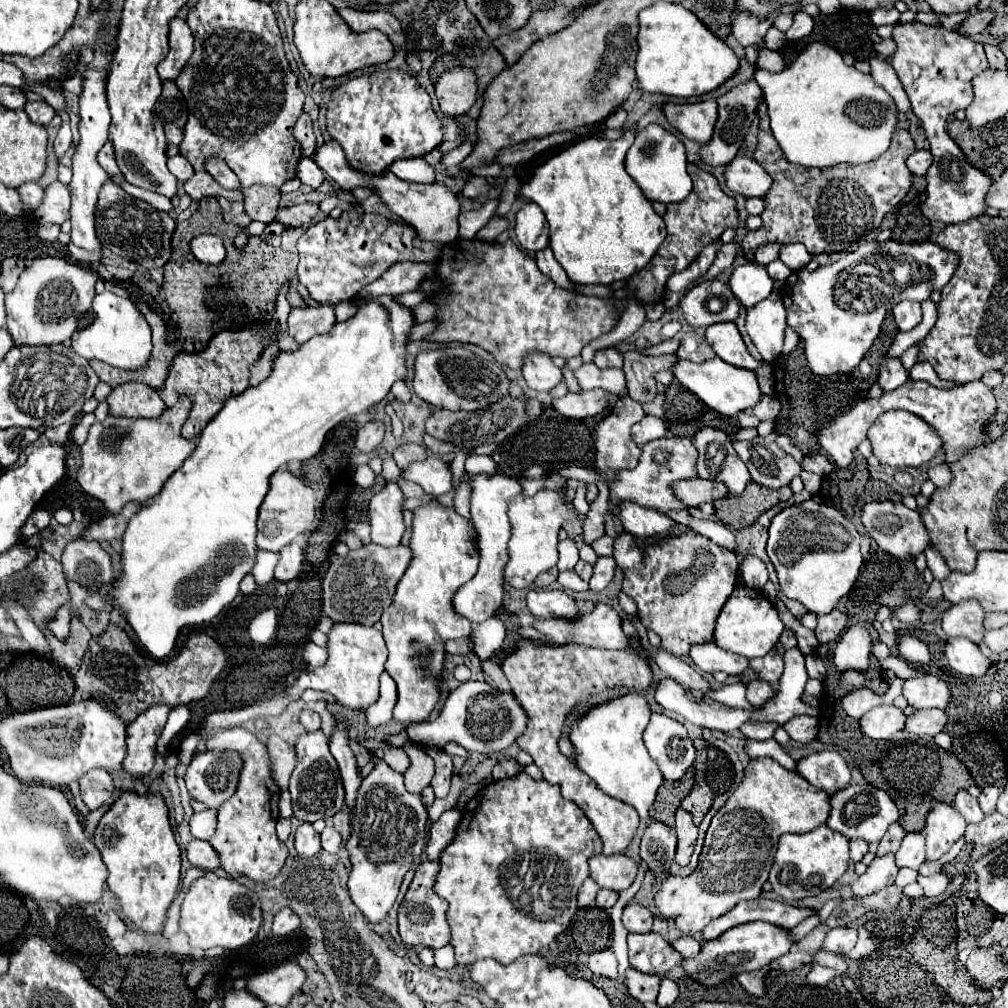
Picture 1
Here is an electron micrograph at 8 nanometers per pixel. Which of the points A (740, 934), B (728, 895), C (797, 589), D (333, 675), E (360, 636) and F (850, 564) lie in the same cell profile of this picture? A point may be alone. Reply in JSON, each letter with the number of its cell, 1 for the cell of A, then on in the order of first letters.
{"A":1,"B":2,"C":3,"D":4,"E":4,"F":3}

